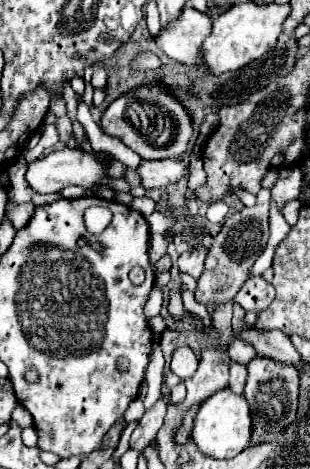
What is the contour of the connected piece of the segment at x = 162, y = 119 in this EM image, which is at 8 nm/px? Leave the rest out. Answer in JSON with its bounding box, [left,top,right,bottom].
[100,84,194,160]

